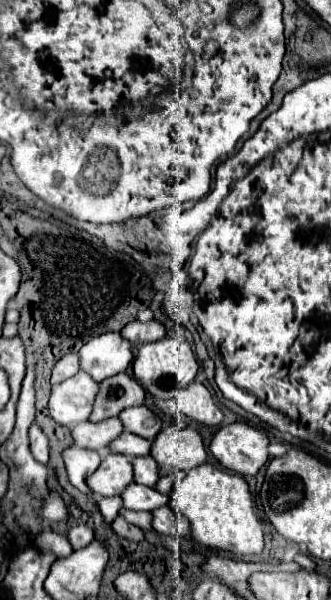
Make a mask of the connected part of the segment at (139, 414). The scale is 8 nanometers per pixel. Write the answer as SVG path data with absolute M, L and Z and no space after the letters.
M132 406L122 410L122 414L118 414L122 426L126 426L128 432L142 436L146 440L154 440L156 434L160 432L160 418L146 406Z

